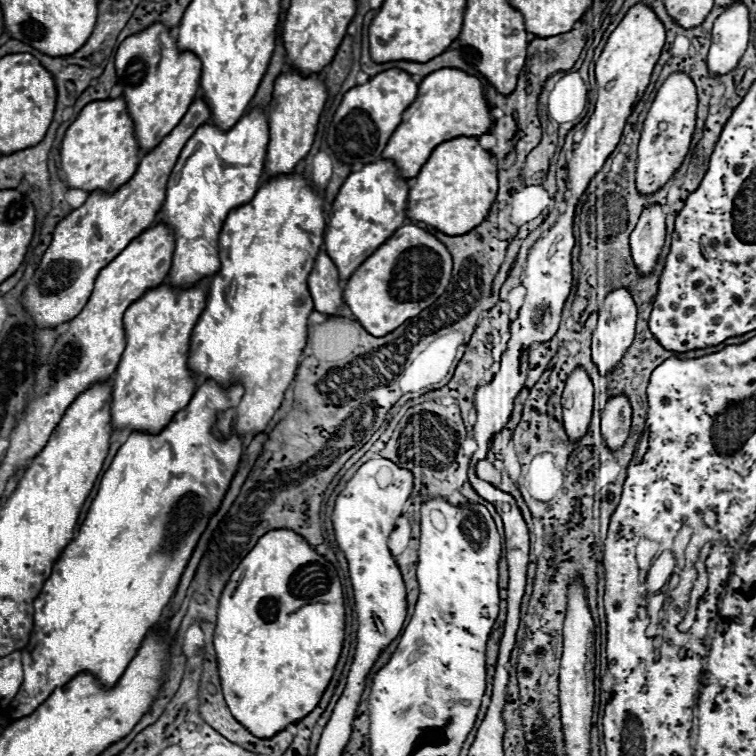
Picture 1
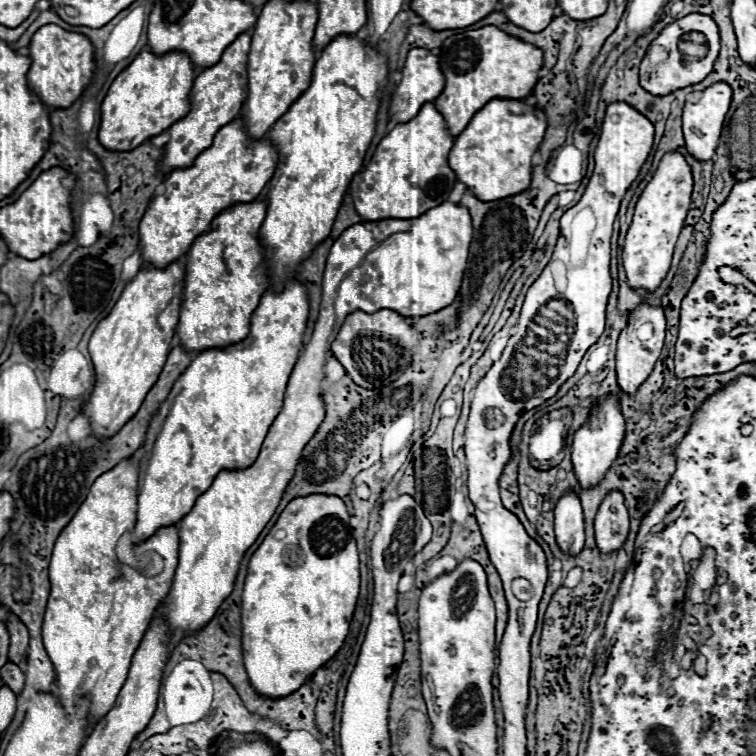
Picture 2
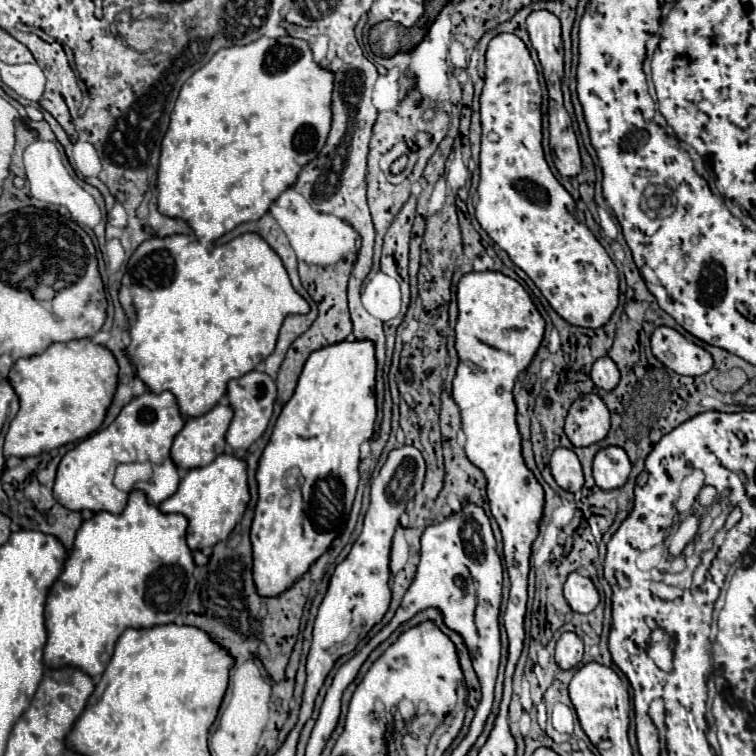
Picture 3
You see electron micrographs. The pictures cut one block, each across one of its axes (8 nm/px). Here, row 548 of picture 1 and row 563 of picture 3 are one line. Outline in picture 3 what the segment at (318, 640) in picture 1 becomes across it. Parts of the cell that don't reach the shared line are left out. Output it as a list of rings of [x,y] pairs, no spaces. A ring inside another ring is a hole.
[[[370,340],[338,342],[312,352],[306,360],[296,392],[282,408],[256,470],[258,504],[250,526],[250,542],[254,560],[254,586],[258,588],[260,596],[280,596],[286,592],[286,588],[304,576],[310,566],[328,550],[334,538],[344,532],[360,480],[360,444],[370,440],[374,434],[374,376],[376,358],[374,344]]]

